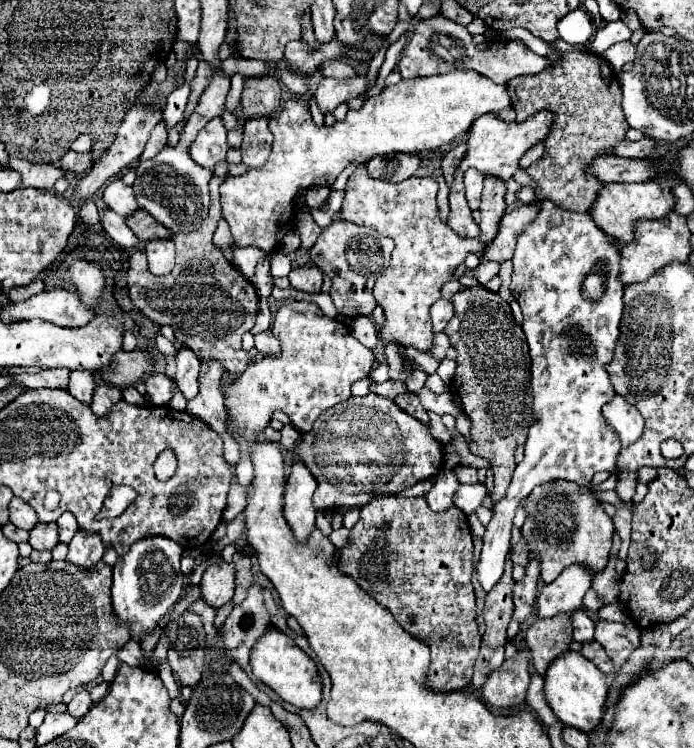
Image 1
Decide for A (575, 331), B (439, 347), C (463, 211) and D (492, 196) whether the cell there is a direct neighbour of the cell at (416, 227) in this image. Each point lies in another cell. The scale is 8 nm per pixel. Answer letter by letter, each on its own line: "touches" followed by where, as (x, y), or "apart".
A: touches (525, 226)
B: touches (432, 342)
C: touches (460, 234)
D: touches (496, 231)

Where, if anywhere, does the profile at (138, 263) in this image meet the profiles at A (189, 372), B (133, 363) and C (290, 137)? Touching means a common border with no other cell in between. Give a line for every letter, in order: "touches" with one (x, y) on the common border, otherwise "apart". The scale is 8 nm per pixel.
A: touches (193, 351)
B: apart
C: touches (219, 199)

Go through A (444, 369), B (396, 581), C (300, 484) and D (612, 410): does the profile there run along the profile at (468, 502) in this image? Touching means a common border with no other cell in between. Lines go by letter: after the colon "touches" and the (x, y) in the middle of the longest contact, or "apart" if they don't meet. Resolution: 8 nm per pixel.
A: apart
B: touches (461, 510)
C: apart
D: apart

